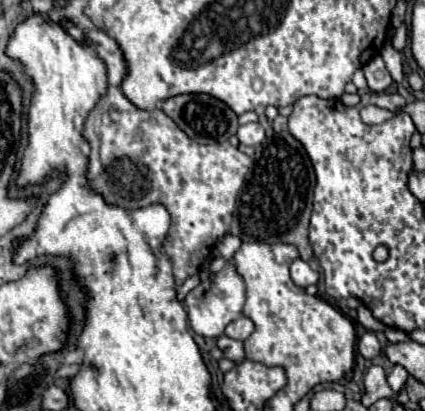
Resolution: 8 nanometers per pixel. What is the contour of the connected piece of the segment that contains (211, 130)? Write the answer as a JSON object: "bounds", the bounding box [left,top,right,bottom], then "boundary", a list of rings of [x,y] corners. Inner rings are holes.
{"bounds":[162,93,238,145],"boundary":[[[192,93],[192,95],[176,95],[162,103],[162,111],[176,121],[176,125],[194,141],[212,145],[212,143],[224,143],[232,135],[236,135],[238,129],[238,115],[220,99],[214,99],[212,95],[204,93]]]}

